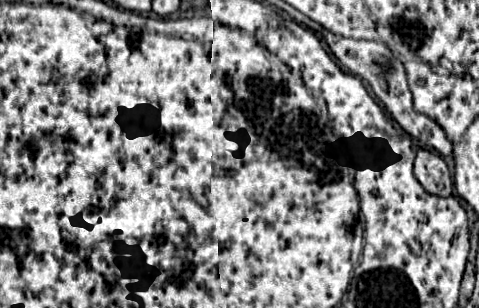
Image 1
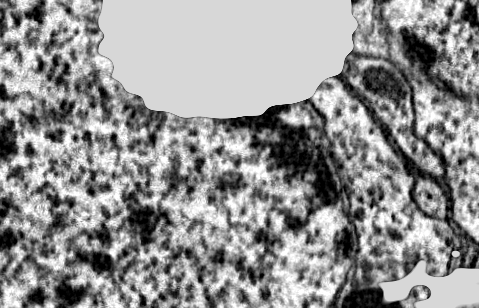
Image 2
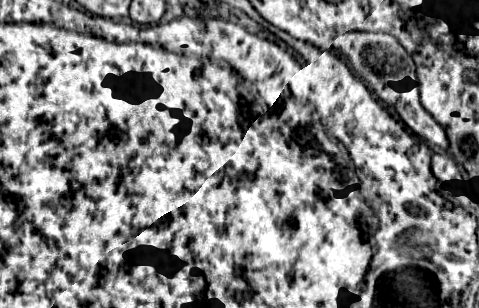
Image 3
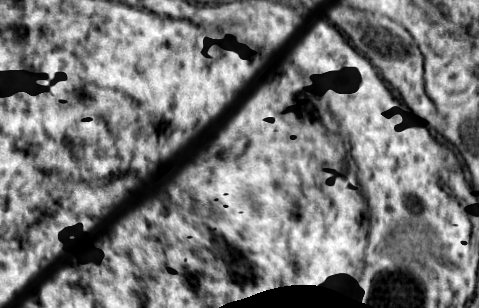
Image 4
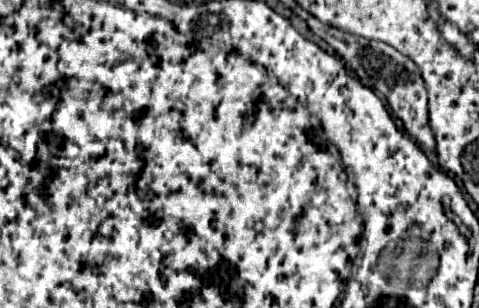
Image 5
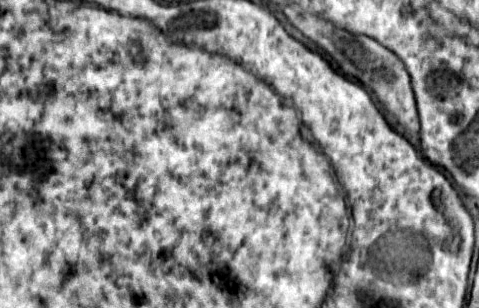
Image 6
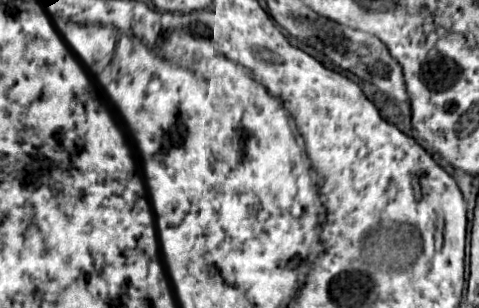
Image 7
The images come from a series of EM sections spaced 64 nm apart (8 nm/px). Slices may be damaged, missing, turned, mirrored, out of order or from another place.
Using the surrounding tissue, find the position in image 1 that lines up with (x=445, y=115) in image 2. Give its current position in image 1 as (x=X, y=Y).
(x=443, y=88)

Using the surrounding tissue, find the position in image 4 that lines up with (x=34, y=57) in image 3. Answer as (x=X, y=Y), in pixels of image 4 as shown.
(x=78, y=27)

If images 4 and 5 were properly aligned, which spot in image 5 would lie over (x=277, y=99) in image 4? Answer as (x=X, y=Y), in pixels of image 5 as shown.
(x=285, y=133)

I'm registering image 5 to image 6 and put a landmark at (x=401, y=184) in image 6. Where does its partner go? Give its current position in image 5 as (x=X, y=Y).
(x=412, y=190)

